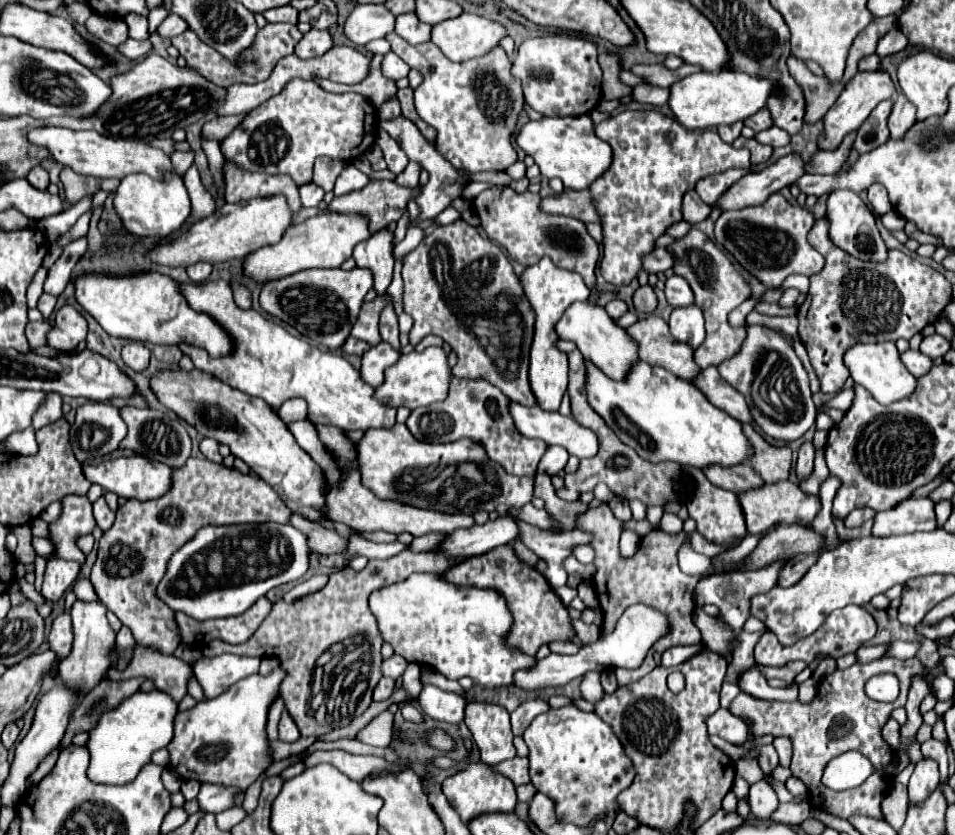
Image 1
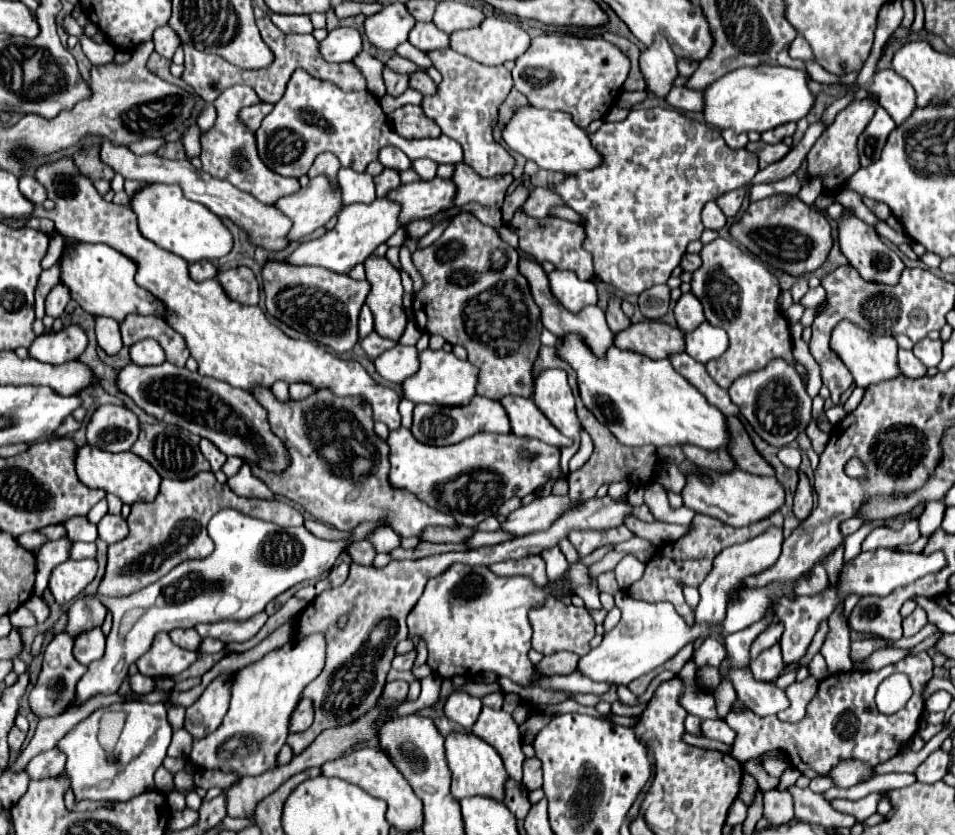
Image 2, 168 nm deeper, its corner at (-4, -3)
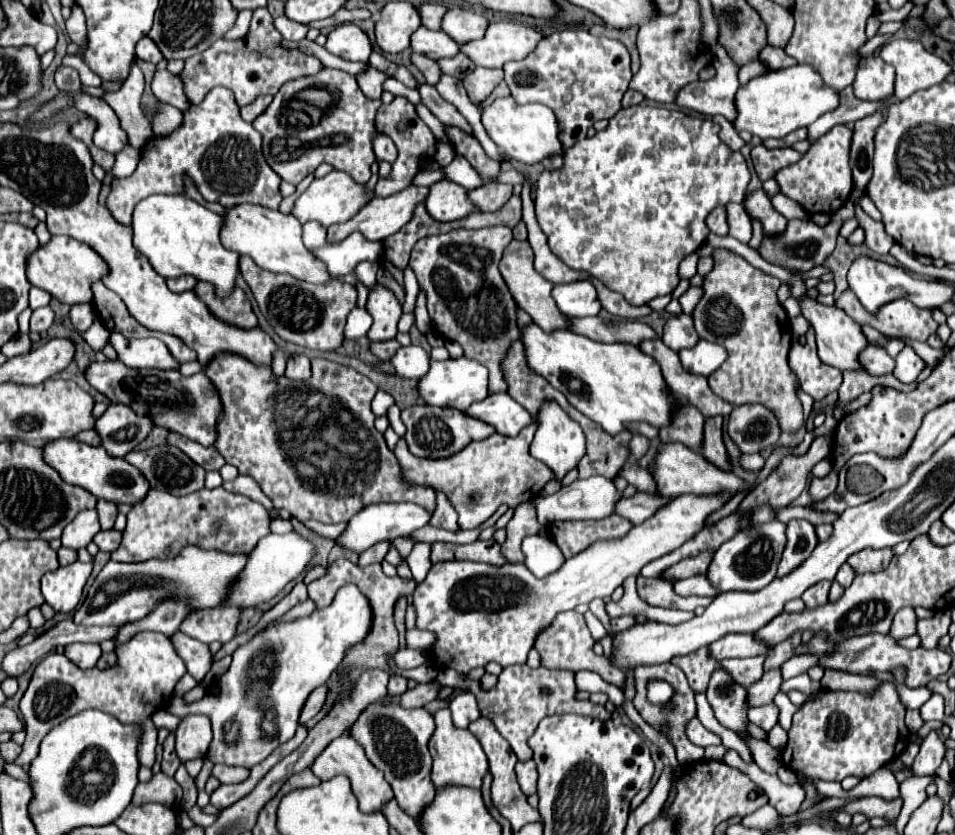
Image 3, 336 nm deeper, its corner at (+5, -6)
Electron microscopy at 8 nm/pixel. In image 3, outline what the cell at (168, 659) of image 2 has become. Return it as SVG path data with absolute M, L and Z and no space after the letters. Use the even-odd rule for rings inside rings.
M141 631L133 635L129 643L117 645L117 663L109 669L99 671L79 669L65 655L49 653L35 669L33 679L21 699L21 713L25 719L27 739L23 743L23 751L17 757L17 765L27 765L37 757L41 739L65 719L85 711L99 709L105 713L113 713L123 725L137 725L141 729L141 739L137 745L139 763L145 767L153 767L155 763L155 745L157 745L157 727L151 717L161 707L167 707L173 695L177 681L187 673L183 659L177 655L169 637L153 631Z

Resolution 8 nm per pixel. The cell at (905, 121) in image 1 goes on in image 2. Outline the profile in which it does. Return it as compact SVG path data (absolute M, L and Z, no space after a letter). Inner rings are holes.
M894 70L878 72L868 92L874 92L878 96L878 104L892 116L896 124L908 120L916 108L914 88Z

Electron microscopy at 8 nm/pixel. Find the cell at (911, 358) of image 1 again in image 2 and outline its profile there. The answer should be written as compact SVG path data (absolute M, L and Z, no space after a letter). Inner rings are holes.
M908 350L898 352L898 362L900 362L902 374L908 376L908 378L920 378L920 376L926 374L926 366Z

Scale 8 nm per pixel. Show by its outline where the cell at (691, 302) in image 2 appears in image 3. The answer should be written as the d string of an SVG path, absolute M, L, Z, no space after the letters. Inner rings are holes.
M685 313L671 317L665 325L665 333L663 333L663 341L667 343L667 347L671 347L673 351L681 351L681 349L689 349L693 345L697 345L699 335L693 327L693 319Z

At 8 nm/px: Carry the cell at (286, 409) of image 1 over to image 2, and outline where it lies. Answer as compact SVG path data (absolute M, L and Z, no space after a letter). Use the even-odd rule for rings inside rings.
M292 384L290 386L290 398L292 400L302 400L304 396L308 396L308 394L312 394L314 390L312 390L312 386L310 384Z

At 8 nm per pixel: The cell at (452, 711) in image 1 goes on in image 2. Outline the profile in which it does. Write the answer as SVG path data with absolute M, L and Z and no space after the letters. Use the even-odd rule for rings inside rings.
M456 692L446 700L442 710L444 710L448 720L458 722L462 728L470 730L478 718L478 714L480 714L480 708L482 708L480 698L468 696L466 692Z

